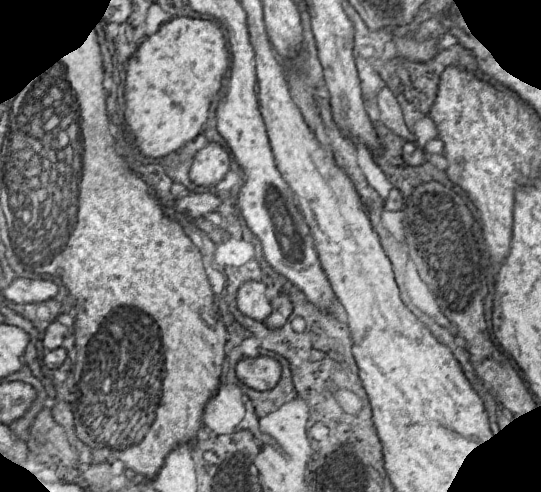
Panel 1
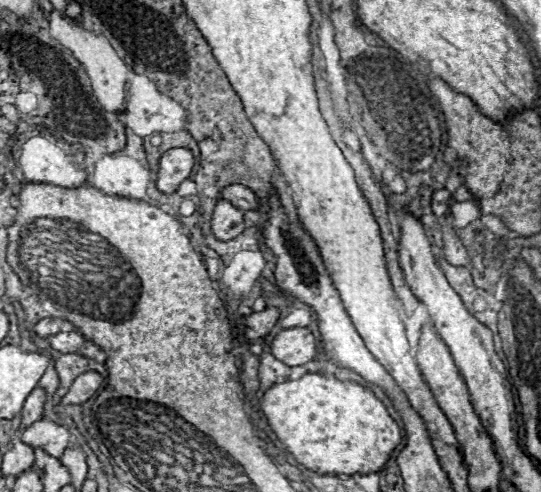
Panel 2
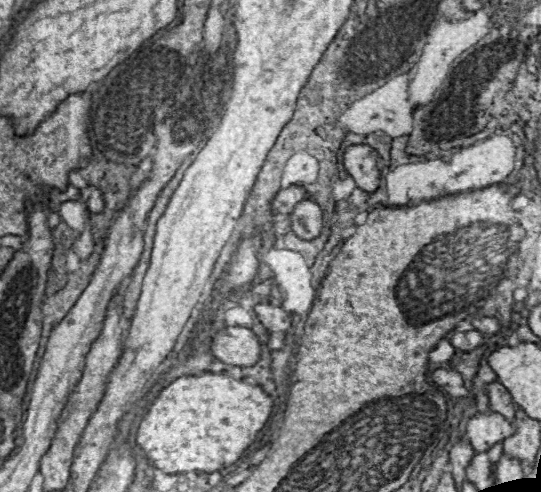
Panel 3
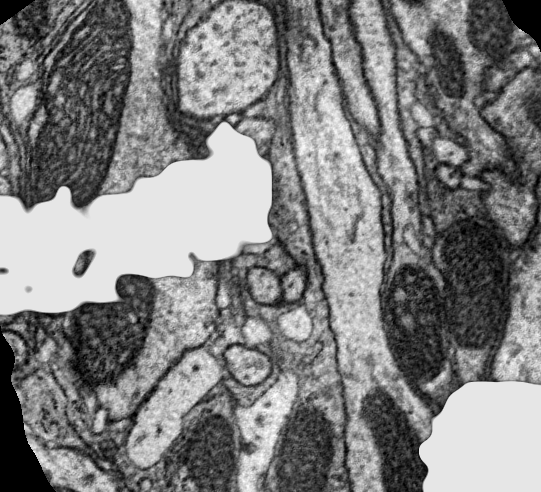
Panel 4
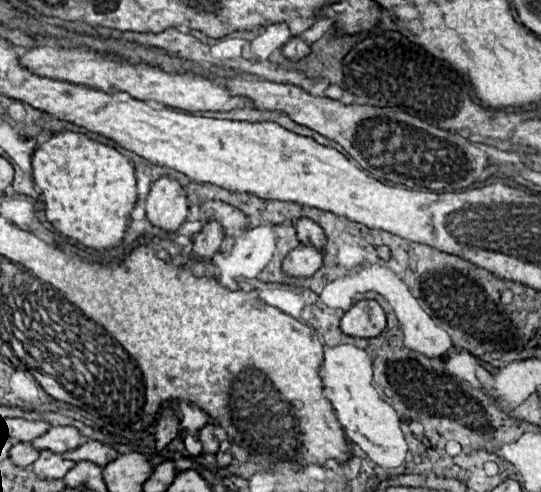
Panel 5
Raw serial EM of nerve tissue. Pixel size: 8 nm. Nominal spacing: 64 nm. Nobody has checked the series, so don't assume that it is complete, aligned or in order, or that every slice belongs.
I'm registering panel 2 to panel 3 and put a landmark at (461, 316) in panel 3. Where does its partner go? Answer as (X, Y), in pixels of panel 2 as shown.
(79, 316)

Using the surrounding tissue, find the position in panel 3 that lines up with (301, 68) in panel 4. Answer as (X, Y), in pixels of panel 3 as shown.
(141, 372)

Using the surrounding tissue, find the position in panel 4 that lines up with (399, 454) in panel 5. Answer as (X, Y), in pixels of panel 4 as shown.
(148, 458)

